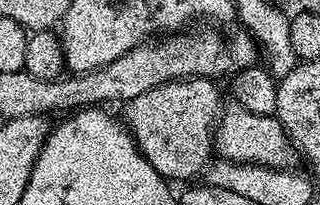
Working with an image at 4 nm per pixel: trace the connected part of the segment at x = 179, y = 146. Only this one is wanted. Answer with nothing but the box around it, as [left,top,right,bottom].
[123,79,223,181]

